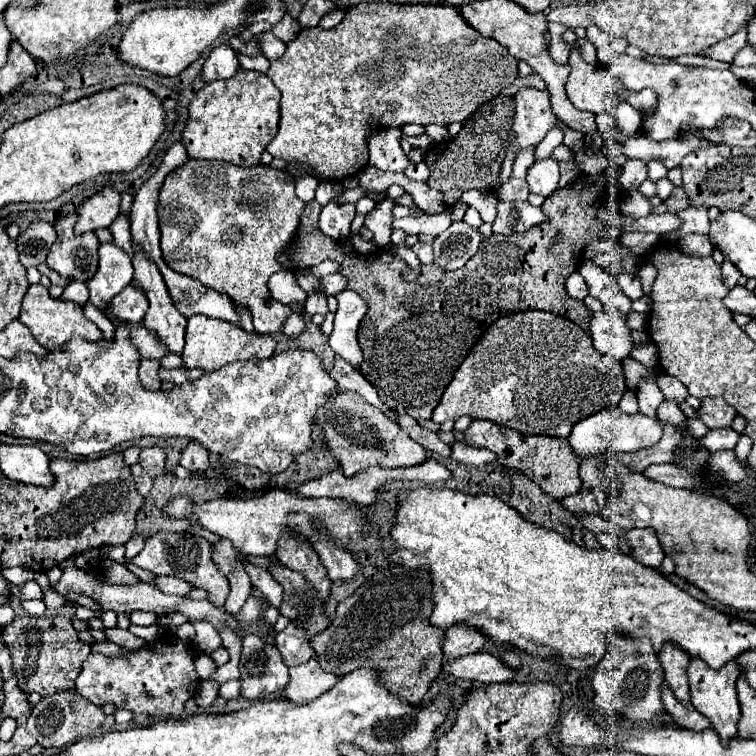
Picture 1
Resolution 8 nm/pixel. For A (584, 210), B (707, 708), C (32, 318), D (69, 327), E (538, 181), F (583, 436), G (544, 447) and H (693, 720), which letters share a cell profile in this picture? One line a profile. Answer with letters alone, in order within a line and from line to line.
A
B
C D
E
F
G
H

